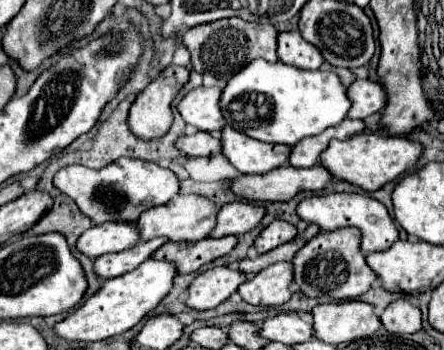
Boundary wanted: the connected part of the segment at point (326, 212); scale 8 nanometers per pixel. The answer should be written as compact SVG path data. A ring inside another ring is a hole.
M330 193L330 195L312 195L306 197L298 203L296 207L296 215L306 221L306 223L314 223L320 227L320 231L338 231L344 227L356 227L360 229L360 249L364 253L374 253L374 251L384 251L388 249L394 241L398 241L398 229L394 225L394 221L390 219L386 207L368 197L368 195L360 195L360 193Z

